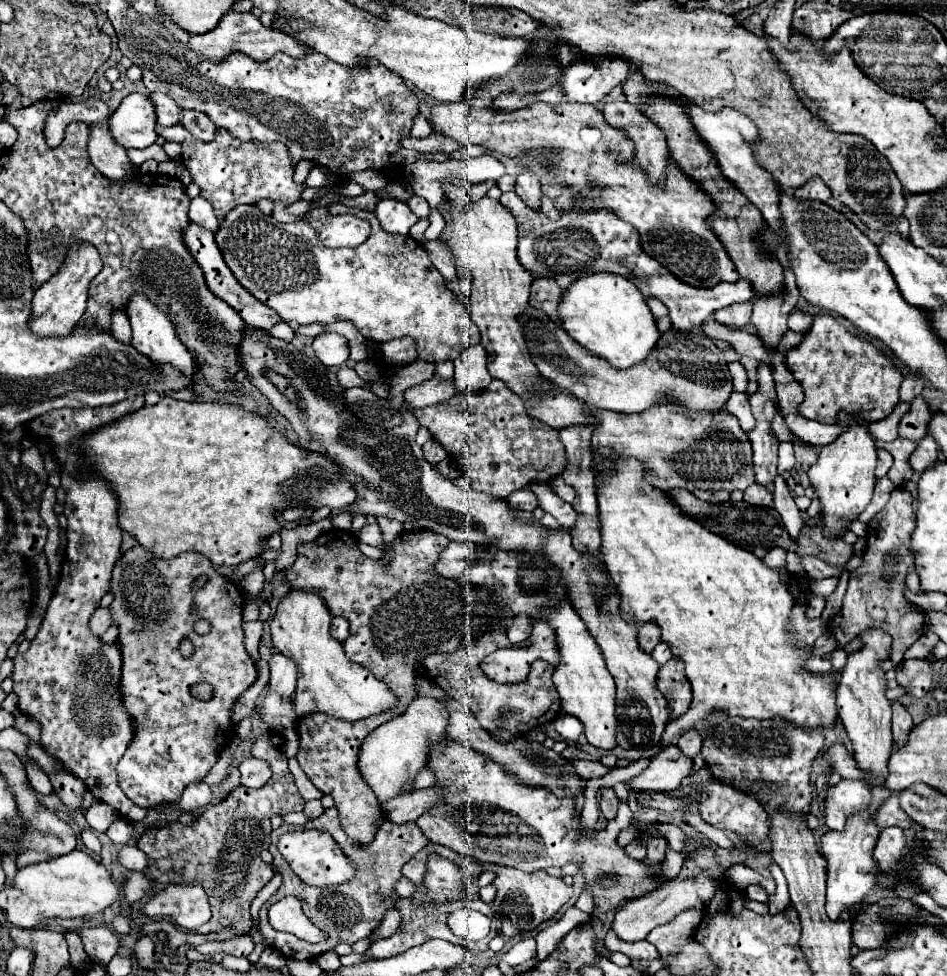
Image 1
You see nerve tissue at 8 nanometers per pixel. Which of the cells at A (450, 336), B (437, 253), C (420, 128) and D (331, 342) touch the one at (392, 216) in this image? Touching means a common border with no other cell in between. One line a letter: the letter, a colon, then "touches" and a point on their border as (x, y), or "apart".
A: touches (384, 230)
B: apart
C: apart
D: apart

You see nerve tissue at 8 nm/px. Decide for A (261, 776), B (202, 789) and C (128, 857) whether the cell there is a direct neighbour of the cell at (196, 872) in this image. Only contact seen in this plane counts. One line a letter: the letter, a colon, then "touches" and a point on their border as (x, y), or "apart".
A: touches (270, 776)
B: touches (205, 807)
C: touches (144, 853)

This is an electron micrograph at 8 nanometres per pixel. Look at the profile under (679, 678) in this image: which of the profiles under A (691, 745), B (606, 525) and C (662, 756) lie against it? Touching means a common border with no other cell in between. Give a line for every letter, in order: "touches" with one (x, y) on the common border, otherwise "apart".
A: apart
B: touches (689, 686)
C: apart

